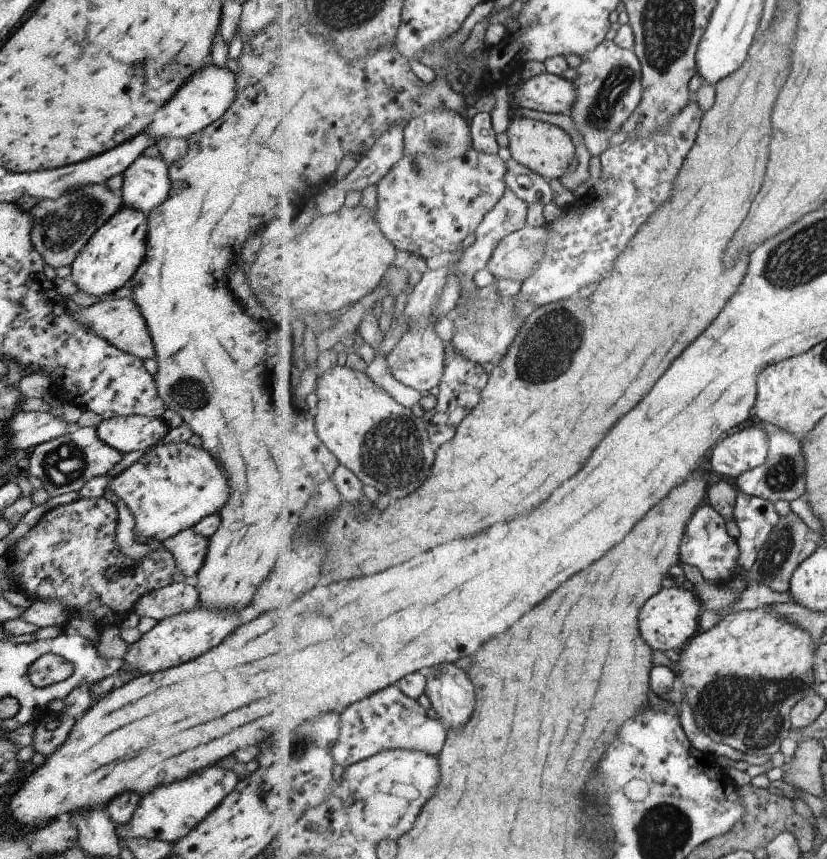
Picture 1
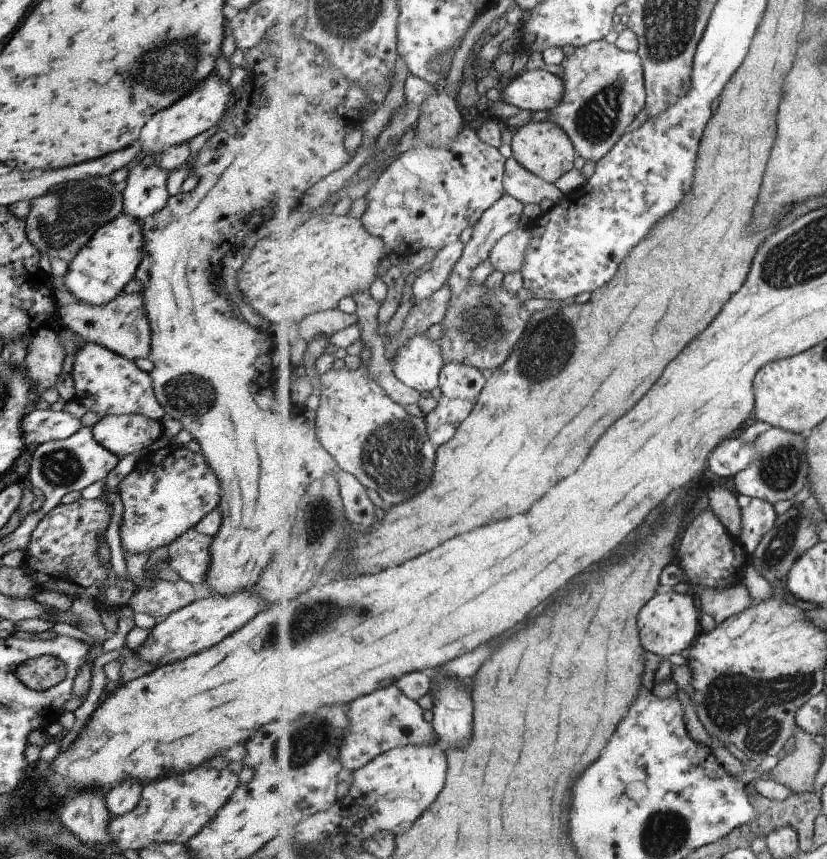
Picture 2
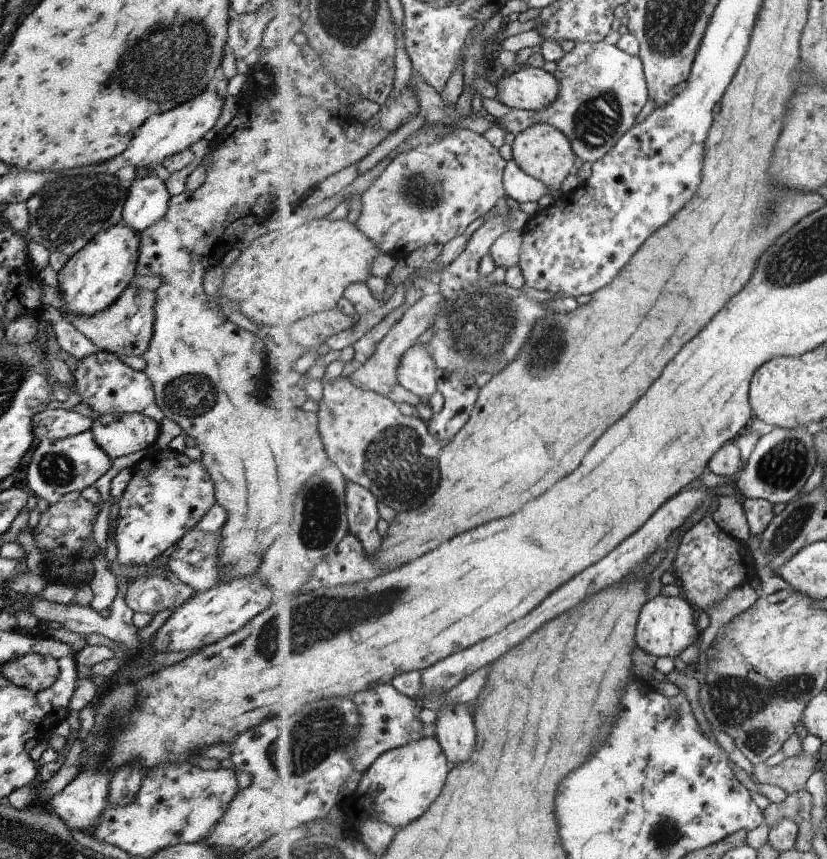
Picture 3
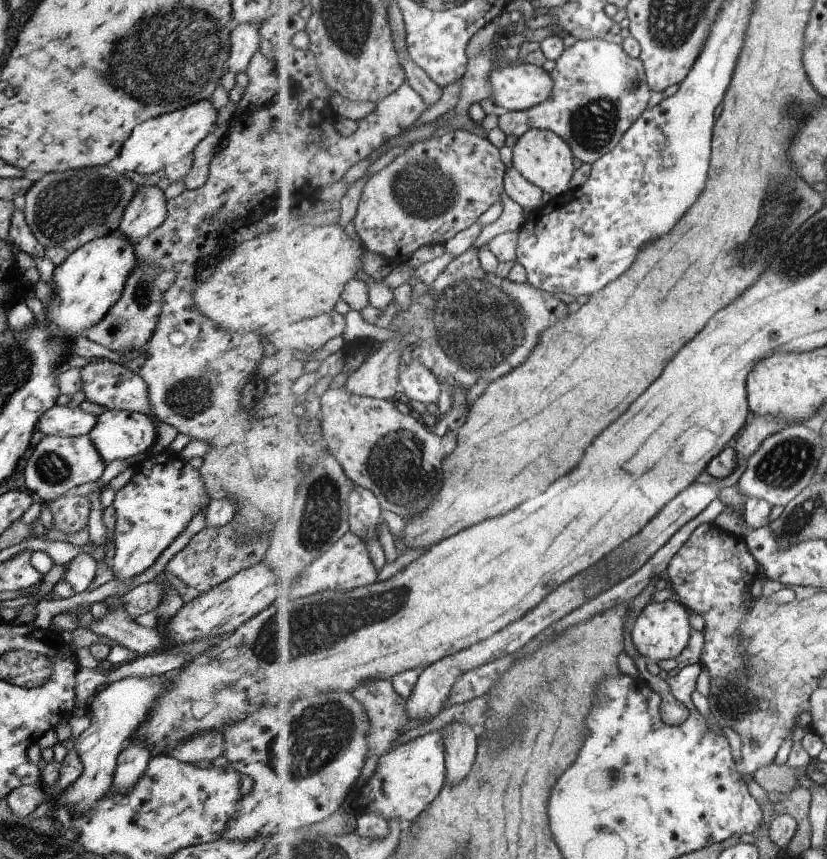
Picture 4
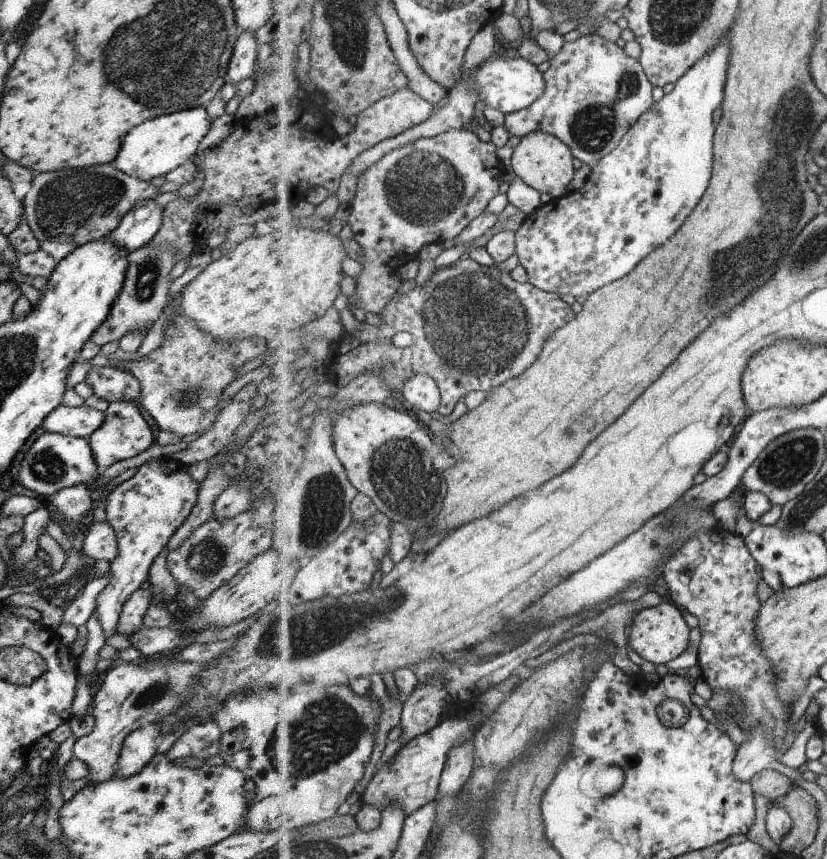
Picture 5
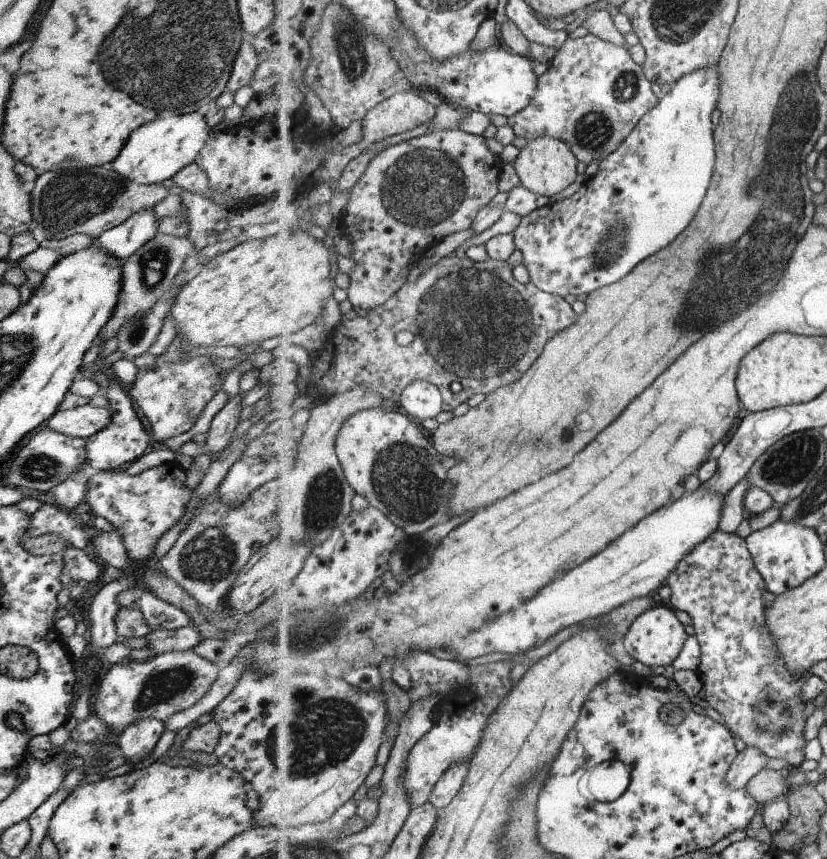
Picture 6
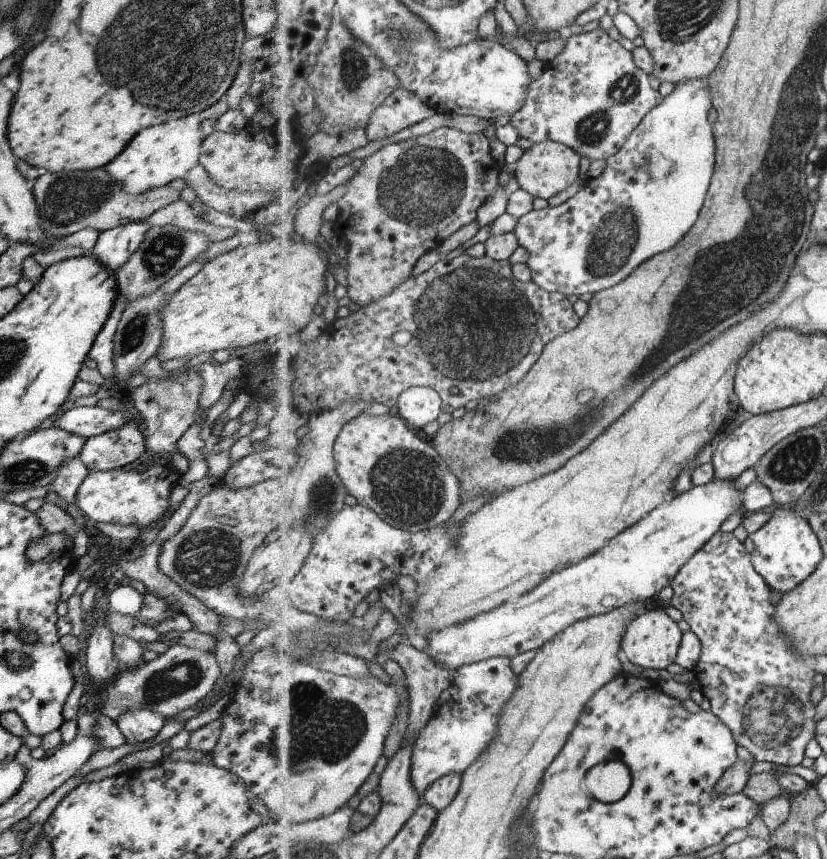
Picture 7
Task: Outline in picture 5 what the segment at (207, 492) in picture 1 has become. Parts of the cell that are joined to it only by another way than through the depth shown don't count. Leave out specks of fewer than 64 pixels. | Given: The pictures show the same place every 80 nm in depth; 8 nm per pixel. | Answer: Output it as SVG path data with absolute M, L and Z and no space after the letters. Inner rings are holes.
M163 456L138 466L133 476L115 486L105 498L106 521L116 536L116 557L113 557L110 562L110 579L107 585L95 597L93 611L105 638L115 633L118 616L127 597L147 581L153 558L163 550L169 537L183 524L186 516L191 512L191 508L196 503L198 488L198 483L187 473L186 464L176 461L171 456Z

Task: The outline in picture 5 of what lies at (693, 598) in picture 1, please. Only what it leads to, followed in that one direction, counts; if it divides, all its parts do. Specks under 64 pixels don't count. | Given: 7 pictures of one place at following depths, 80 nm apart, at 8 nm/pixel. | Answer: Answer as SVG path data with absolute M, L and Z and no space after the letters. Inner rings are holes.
M665 602L656 607L649 607L638 612L630 628L629 646L643 659L655 665L667 664L681 656L689 648L689 624L683 618L684 610L677 604Z

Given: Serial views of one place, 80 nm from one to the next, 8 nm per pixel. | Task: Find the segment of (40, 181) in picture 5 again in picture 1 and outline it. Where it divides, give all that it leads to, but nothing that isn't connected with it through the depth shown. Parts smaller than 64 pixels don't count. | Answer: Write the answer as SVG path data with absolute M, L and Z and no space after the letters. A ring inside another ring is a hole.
M104 183L98 185L76 186L66 190L56 199L41 199L29 210L32 216L30 241L41 255L44 264L51 268L68 267L82 246L120 206L122 198L119 191L110 191Z

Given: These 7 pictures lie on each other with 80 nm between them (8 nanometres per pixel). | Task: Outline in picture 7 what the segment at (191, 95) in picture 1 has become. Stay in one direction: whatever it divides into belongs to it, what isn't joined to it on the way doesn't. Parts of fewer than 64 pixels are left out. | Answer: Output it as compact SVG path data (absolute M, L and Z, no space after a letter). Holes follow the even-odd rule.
M198 113L169 119L139 130L103 170L111 174L112 181L119 181L129 194L138 195L162 187L175 178L182 178L198 163L199 147L203 139Z

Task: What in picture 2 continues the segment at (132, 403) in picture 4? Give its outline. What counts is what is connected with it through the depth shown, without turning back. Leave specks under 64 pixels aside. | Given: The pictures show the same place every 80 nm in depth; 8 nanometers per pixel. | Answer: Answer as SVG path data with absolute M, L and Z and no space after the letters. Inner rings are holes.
M83 341L73 353L72 363L66 368L73 382L72 400L100 417L105 415L142 414L160 421L164 410L155 400L151 377L132 360L111 352L104 346Z

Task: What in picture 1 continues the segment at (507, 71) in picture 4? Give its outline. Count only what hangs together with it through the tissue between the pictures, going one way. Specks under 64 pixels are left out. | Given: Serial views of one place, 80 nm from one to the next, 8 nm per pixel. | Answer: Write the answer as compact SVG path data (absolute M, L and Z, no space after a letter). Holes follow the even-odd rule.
M547 72L520 82L513 96L519 107L565 115L578 100L578 88L561 75Z

